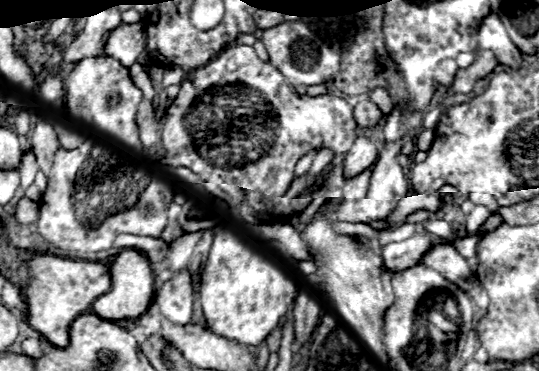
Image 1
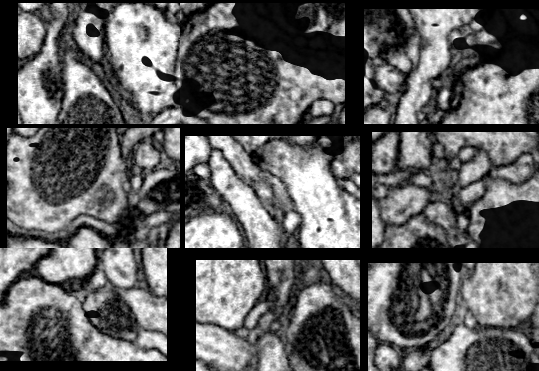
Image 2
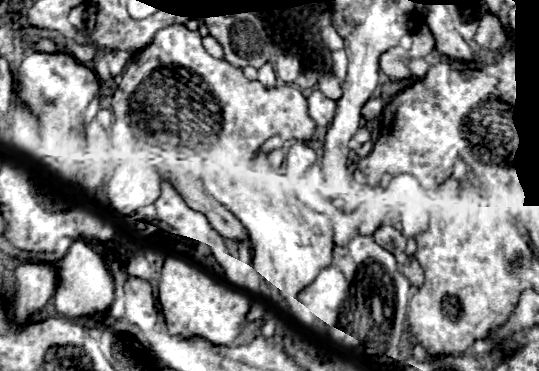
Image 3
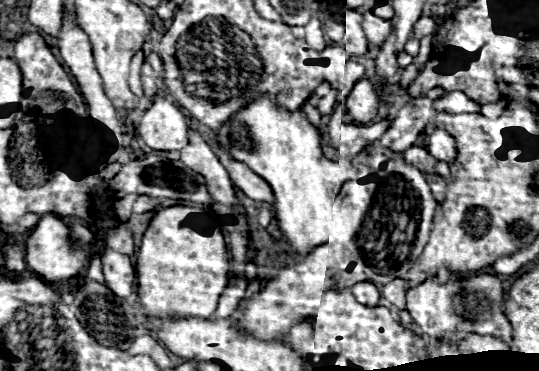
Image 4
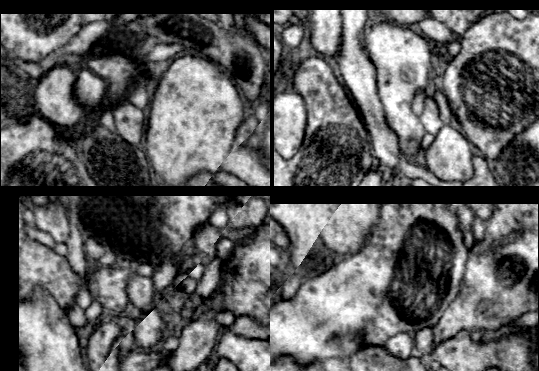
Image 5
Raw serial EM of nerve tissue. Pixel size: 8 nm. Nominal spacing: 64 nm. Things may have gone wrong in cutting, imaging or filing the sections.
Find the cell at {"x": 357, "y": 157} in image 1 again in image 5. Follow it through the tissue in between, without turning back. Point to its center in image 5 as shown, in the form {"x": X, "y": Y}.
{"x": 99, "y": 346}

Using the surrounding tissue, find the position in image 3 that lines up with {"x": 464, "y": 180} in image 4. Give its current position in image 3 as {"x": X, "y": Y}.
{"x": 439, "y": 260}

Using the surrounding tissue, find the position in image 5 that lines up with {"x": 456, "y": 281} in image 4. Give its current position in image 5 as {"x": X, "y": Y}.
{"x": 487, "y": 331}

